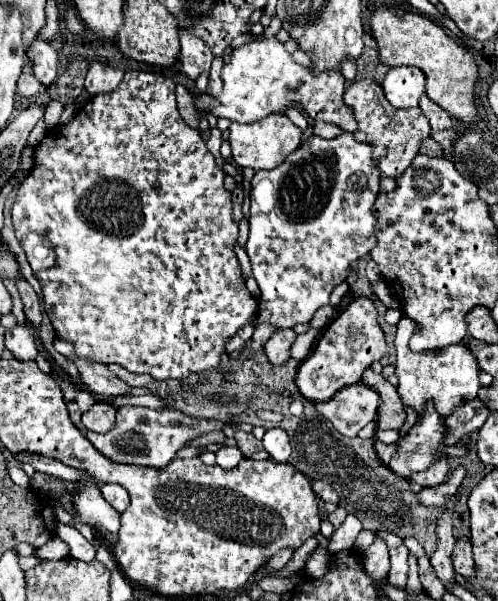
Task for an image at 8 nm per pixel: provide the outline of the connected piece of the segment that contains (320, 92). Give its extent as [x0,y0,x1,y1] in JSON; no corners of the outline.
[210,37,358,131]

